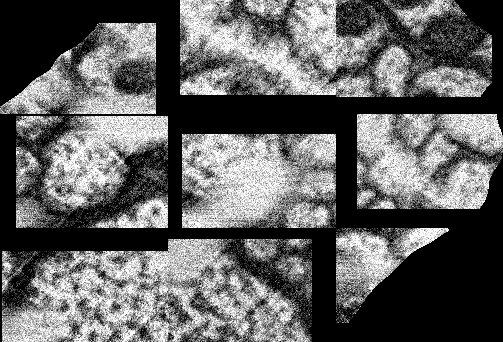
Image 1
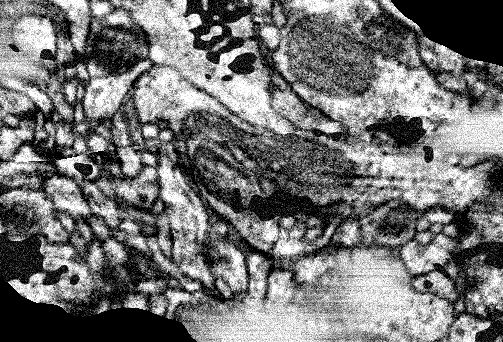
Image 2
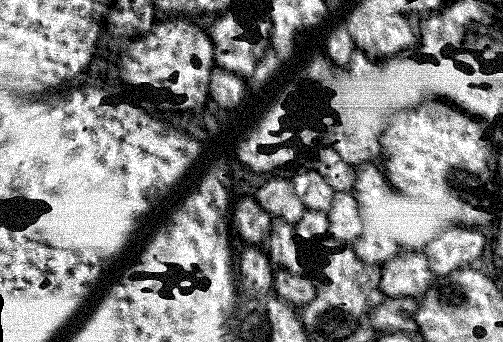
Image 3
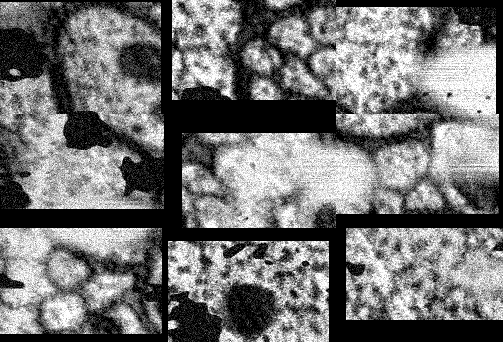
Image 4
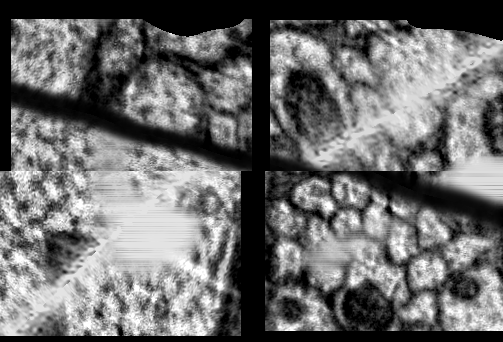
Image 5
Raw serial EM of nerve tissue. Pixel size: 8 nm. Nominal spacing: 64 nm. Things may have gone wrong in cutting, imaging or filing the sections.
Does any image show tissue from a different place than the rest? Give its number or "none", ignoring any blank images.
2

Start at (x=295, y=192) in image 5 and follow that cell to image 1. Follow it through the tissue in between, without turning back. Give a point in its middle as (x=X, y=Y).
(x=301, y=219)

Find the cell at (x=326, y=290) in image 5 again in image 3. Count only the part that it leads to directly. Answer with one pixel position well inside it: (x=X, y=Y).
(x=299, y=293)

